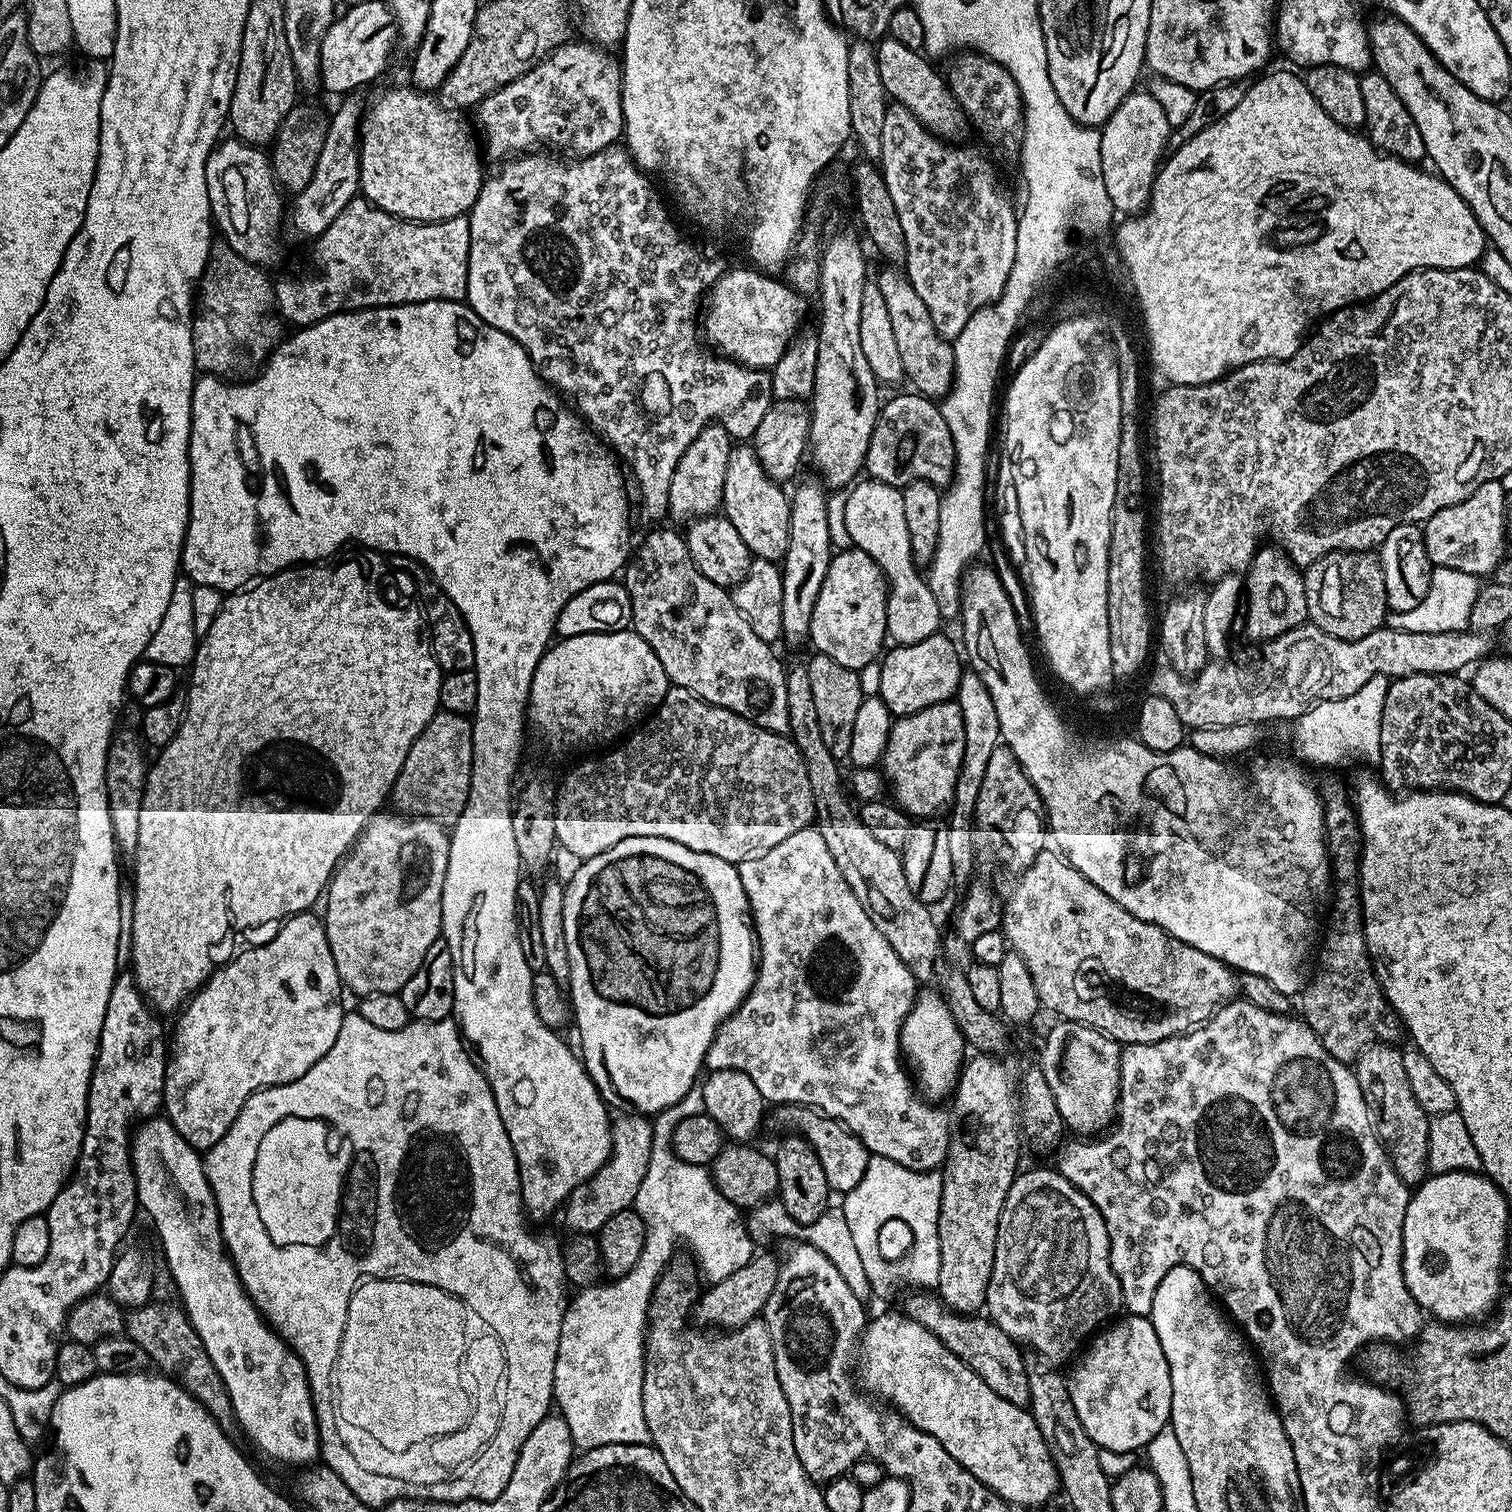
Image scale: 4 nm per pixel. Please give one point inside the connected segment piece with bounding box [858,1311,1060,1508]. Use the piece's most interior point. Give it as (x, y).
(999, 1442)

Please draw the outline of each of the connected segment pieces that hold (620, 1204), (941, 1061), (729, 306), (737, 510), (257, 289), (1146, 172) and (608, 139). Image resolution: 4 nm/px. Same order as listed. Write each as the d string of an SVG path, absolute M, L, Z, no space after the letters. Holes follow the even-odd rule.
M620 1114L611 1121L612 1153L587 1184L576 1188L562 1205L564 1224L572 1234L596 1234L614 1214L629 1211L650 1162L652 1120L644 1114Z
M936 990L921 991L900 1031L901 1055L914 1071L919 1091L931 1101L947 1099L956 1087L966 1055L966 1037L961 1033L943 996ZM932 991L932 992L928 992ZM916 1070L916 1072L915 1072Z
M755 267L732 268L717 278L706 296L708 309L702 312L702 328L704 336L713 344L715 351L721 356L727 356L739 362L745 368L771 370L775 368L778 358L782 358L784 349L792 343L797 335L796 323L804 312L805 297L797 292L791 284L783 279L775 280L775 275L765 274Z
M740 442L732 449L732 457L726 466L726 482L724 483L724 502L722 515L726 517L738 530L738 538L746 542L749 552L758 560L771 560L773 562L783 561L786 554L786 546L790 546L790 514L792 505L789 493L783 492L781 485L772 480L762 470L762 466L756 457L756 449L751 443Z
M227 246L213 247L210 260L211 271L216 271L216 276L209 275L199 285L192 318L196 367L201 373L210 376L251 377L258 366L267 361L270 350L282 339L281 321L273 315L273 281L268 281L257 265L241 260L240 255Z
M1140 91L1126 97L1099 129L1102 182L1106 182L1113 209L1124 212L1120 214L1139 214L1148 207L1157 171L1168 148L1170 125L1163 107L1158 106L1150 92Z
M569 42L554 49L526 74L480 101L480 124L488 139L490 155L508 158L548 143L577 157L593 156L621 139L624 130L621 61L603 47L579 43Z

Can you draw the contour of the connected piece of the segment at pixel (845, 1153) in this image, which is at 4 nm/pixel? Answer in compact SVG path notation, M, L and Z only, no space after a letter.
M784 1106L779 1112L781 1126L788 1128L784 1130L791 1130L803 1136L806 1142L810 1142L822 1162L822 1170L826 1170L826 1182L833 1193L847 1194L858 1186L858 1182L862 1182L862 1174L866 1174L870 1153L867 1146L845 1124L832 1120L814 1108L803 1106Z

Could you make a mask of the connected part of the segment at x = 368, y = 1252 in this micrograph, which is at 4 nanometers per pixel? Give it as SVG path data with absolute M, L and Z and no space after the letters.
M349 1011L342 1022L342 1030L338 1030L338 1038L334 1038L334 1046L330 1046L330 1050L326 1050L322 1059L310 1066L310 1070L306 1070L302 1078L292 1084L261 1088L244 1103L227 1134L213 1148L208 1149L204 1156L204 1169L218 1206L224 1246L231 1255L240 1283L276 1335L282 1339L292 1336L292 1340L296 1340L292 1351L304 1352L300 1361L307 1367L309 1381L316 1380L320 1387L330 1382L335 1373L342 1330L346 1326L352 1280L358 1279L360 1272L408 1274L415 1280L433 1280L443 1287L453 1288L459 1300L466 1302L470 1311L478 1314L480 1320L476 1328L468 1328L468 1349L476 1352L476 1344L492 1344L495 1337L500 1340L506 1360L503 1384L508 1387L508 1408L504 1408L504 1424L500 1424L500 1436L492 1440L492 1446L488 1448L488 1452L484 1452L484 1456L479 1456L480 1464L476 1464L476 1468L472 1468L472 1472L468 1472L464 1480L456 1480L451 1491L444 1492L444 1496L460 1496L463 1500L493 1500L498 1498L498 1494L502 1494L502 1490L506 1490L509 1481L507 1477L514 1474L522 1442L530 1438L534 1426L546 1419L553 1407L552 1387L555 1360L558 1358L559 1330L566 1307L566 1281L561 1249L556 1249L550 1241L528 1232L530 1224L520 1197L520 1168L516 1165L510 1138L502 1126L490 1082L479 1068L473 1053L468 1050L460 1052L460 1048L462 1049L460 1030L451 1019L412 1020L402 1030L378 1030L378 1026L370 1026L370 1022L366 1022L359 1011Z

